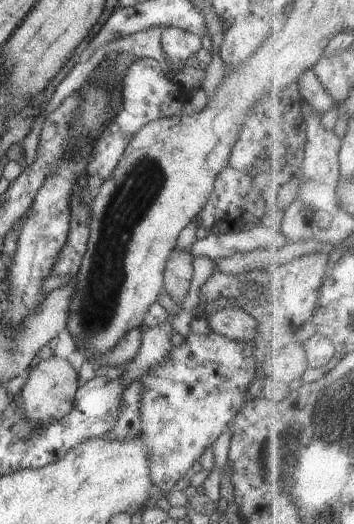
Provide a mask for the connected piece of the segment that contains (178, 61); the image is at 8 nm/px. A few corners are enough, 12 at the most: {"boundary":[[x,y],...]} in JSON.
{"boundary":[[164,27],[161,47],[176,66],[201,46],[201,38],[180,27]]}

